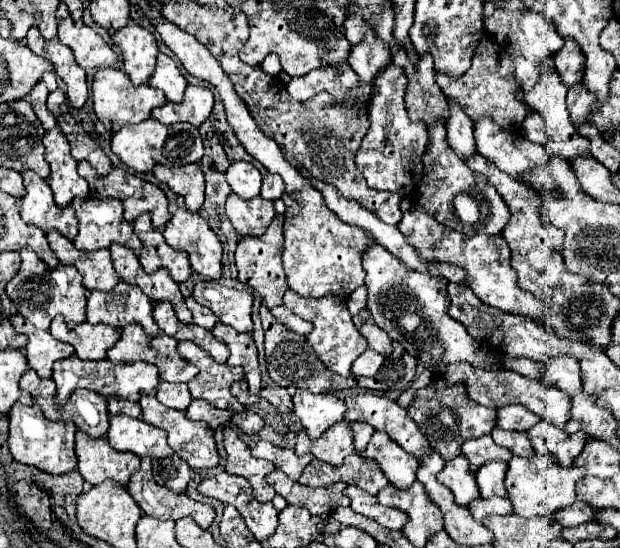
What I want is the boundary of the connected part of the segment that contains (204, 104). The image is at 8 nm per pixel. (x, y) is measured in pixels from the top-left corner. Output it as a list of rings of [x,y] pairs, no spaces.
[[[188,85],[184,93],[184,101],[180,105],[166,101],[166,105],[156,107],[152,111],[152,117],[166,125],[176,121],[188,121],[194,127],[200,127],[212,113],[212,105],[214,105],[214,95],[208,87]]]

